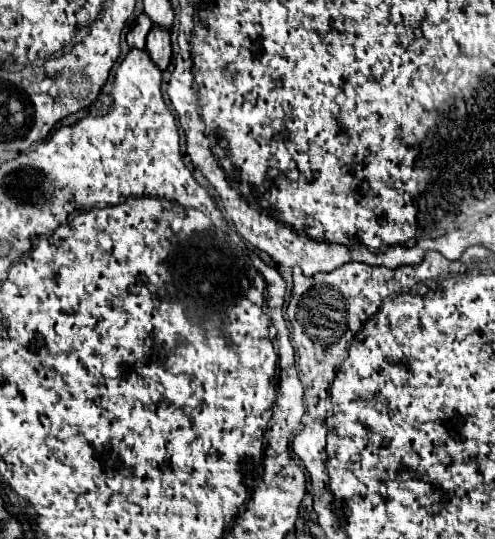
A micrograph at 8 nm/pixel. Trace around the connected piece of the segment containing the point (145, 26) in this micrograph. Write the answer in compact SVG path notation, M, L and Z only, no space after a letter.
M145 14L137 16L135 22L131 24L131 30L129 30L127 38L125 38L127 44L129 44L131 48L143 50L143 48L145 48L145 38L147 38L149 30L151 30L151 20L149 20Z

